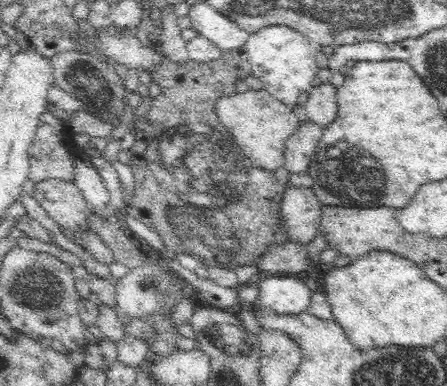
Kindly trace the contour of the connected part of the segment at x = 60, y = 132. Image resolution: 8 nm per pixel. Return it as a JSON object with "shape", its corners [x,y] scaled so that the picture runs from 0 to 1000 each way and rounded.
{"shape":[[[103,288],[83,324],[78,363],[63,391],[65,464],[81,474],[114,464],[161,469],[157,404],[166,389],[152,339]]]}

